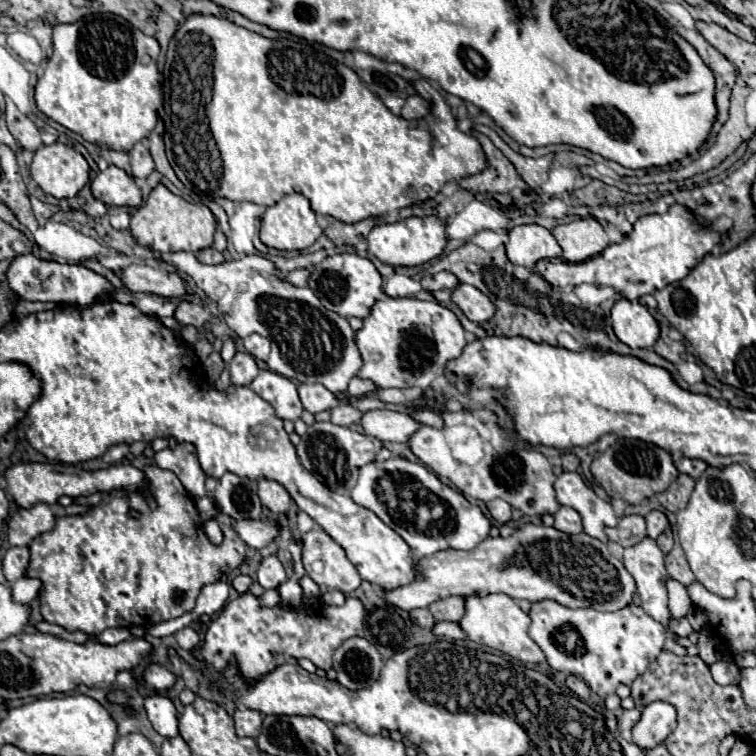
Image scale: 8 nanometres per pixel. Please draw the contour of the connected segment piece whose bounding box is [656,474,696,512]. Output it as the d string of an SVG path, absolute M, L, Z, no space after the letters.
M680 474L680 476L670 484L670 488L664 490L664 492L660 492L656 498L658 498L658 502L660 502L666 510L678 512L678 510L682 510L682 506L686 506L688 498L690 498L690 494L692 494L692 490L694 490L694 484L696 484L696 482L694 482L690 476Z

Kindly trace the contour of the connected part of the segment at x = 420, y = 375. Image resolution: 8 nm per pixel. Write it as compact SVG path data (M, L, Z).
M386 298L378 300L368 318L364 320L362 328L356 332L356 346L362 354L364 366L358 372L358 378L372 380L378 388L420 388L428 390L430 384L444 374L446 364L454 358L458 358L466 346L466 332L456 318L454 312L444 308L442 304L424 302L418 298Z

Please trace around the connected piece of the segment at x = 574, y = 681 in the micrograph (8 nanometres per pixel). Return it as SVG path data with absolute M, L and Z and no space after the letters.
M568 676L566 678L566 686L578 696L578 698L582 698L582 700L588 700L590 698L590 686L586 686L586 682L582 682L578 676Z

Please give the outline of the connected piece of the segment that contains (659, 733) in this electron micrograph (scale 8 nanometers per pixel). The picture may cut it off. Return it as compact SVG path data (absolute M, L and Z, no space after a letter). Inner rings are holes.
M652 702L642 708L642 718L632 728L632 742L640 748L654 748L668 738L676 726L676 710L670 702Z

